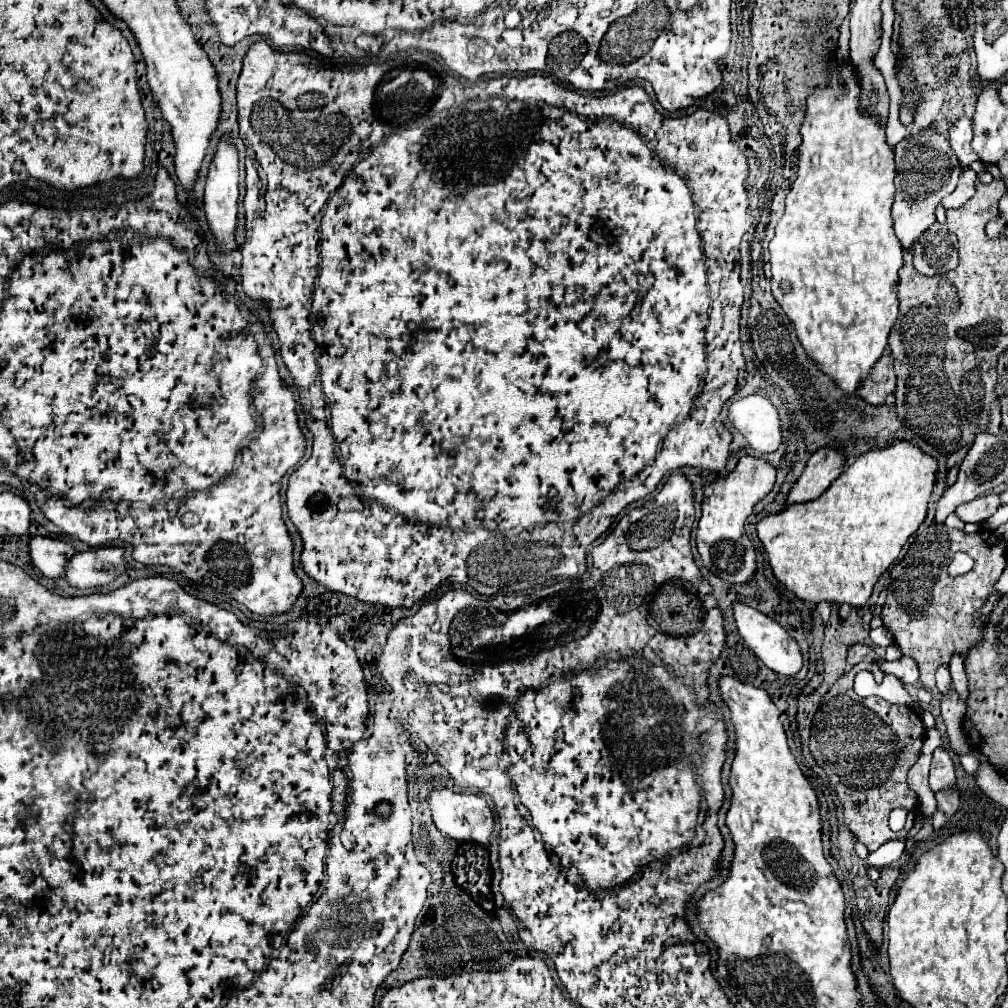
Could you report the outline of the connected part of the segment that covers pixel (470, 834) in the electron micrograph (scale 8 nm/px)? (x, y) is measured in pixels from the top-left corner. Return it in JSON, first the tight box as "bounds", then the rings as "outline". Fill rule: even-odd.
{"bounds":[428,788,494,846],"outline":[[[440,788],[440,790],[434,790],[428,794],[428,802],[430,802],[432,820],[440,832],[448,834],[450,838],[454,838],[458,842],[478,842],[482,846],[488,846],[494,820],[492,820],[492,812],[490,812],[488,804],[482,796],[458,794],[458,792],[452,792],[450,788]]]}

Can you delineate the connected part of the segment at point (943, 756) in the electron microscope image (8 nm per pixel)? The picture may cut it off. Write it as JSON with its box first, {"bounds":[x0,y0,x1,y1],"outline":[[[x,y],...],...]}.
{"bounds":[930,746,956,792],"outline":[[[940,746],[934,750],[932,764],[930,764],[930,788],[936,792],[936,790],[942,790],[942,788],[948,788],[954,784],[956,784],[954,764],[952,764],[948,752]]]}

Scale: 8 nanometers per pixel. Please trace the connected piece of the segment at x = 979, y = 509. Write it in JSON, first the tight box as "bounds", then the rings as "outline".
{"bounds":[956,494,1002,522],"outline":[[[988,494],[988,496],[978,496],[968,504],[962,504],[956,508],[956,514],[964,520],[964,522],[984,522],[988,520],[998,508],[1002,506],[1000,498],[996,494]]]}

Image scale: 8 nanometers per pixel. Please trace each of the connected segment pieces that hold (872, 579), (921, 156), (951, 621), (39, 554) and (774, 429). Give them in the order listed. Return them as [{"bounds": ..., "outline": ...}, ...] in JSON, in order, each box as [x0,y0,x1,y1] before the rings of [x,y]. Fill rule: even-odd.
[{"bounds":[756,440,938,606],"outline":[[[906,440],[896,442],[894,446],[870,450],[856,458],[856,462],[846,468],[846,472],[842,470],[844,452],[836,450],[834,446],[820,448],[810,456],[802,476],[790,490],[786,500],[790,506],[774,516],[762,518],[756,526],[758,538],[768,552],[768,562],[774,570],[774,576],[806,604],[818,604],[822,600],[828,600],[834,604],[864,606],[880,574],[898,558],[906,540],[924,522],[930,494],[938,480],[938,462]]]},{"bounds":[892,128,964,252],"outline":[[[934,128],[914,130],[896,144],[896,200],[892,204],[892,220],[894,232],[908,252],[916,238],[920,238],[920,234],[936,222],[934,208],[942,202],[944,196],[954,192],[962,170],[964,166],[958,162],[950,142]],[[934,160],[938,160],[938,164],[934,164]]]},{"bounds":[882,524,1006,690],"outline":[[[932,524],[916,534],[904,560],[892,566],[892,582],[886,590],[888,598],[882,608],[882,622],[894,632],[894,640],[902,648],[902,654],[916,660],[920,684],[926,690],[936,686],[934,672],[940,664],[948,664],[954,652],[966,656],[968,648],[980,642],[984,622],[974,622],[974,616],[1006,568],[1004,554],[1006,542],[994,532],[982,530],[966,536],[962,530],[948,528],[946,524]],[[956,552],[966,552],[974,560],[974,566],[970,572],[952,578],[948,574],[948,564]]]},{"bounds":[30,536,76,578],"outline":[[[32,536],[30,538],[30,558],[32,564],[48,578],[58,578],[64,574],[64,566],[68,556],[76,550],[60,540],[52,540],[46,536]]]},{"bounds":[728,396,782,452],"outline":[[[746,396],[730,404],[728,418],[732,426],[758,452],[776,452],[782,444],[778,410],[764,396]]]}]

